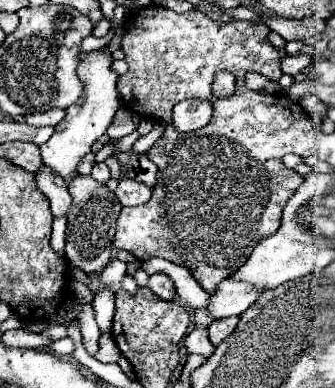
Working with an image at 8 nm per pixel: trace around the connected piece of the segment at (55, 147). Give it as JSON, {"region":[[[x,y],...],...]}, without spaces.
{"region":[[[104,49],[98,51],[90,51],[84,53],[80,59],[80,67],[76,69],[82,85],[84,85],[84,93],[82,99],[76,105],[70,105],[66,109],[66,117],[54,127],[52,137],[40,145],[40,155],[42,161],[52,167],[54,173],[58,173],[60,177],[68,179],[72,177],[72,173],[76,171],[78,163],[82,161],[82,157],[86,153],[90,153],[90,147],[94,141],[98,141],[108,125],[112,123],[116,111],[122,107],[122,97],[116,89],[116,81],[118,81],[118,73],[112,69],[112,55],[106,53]]]}

